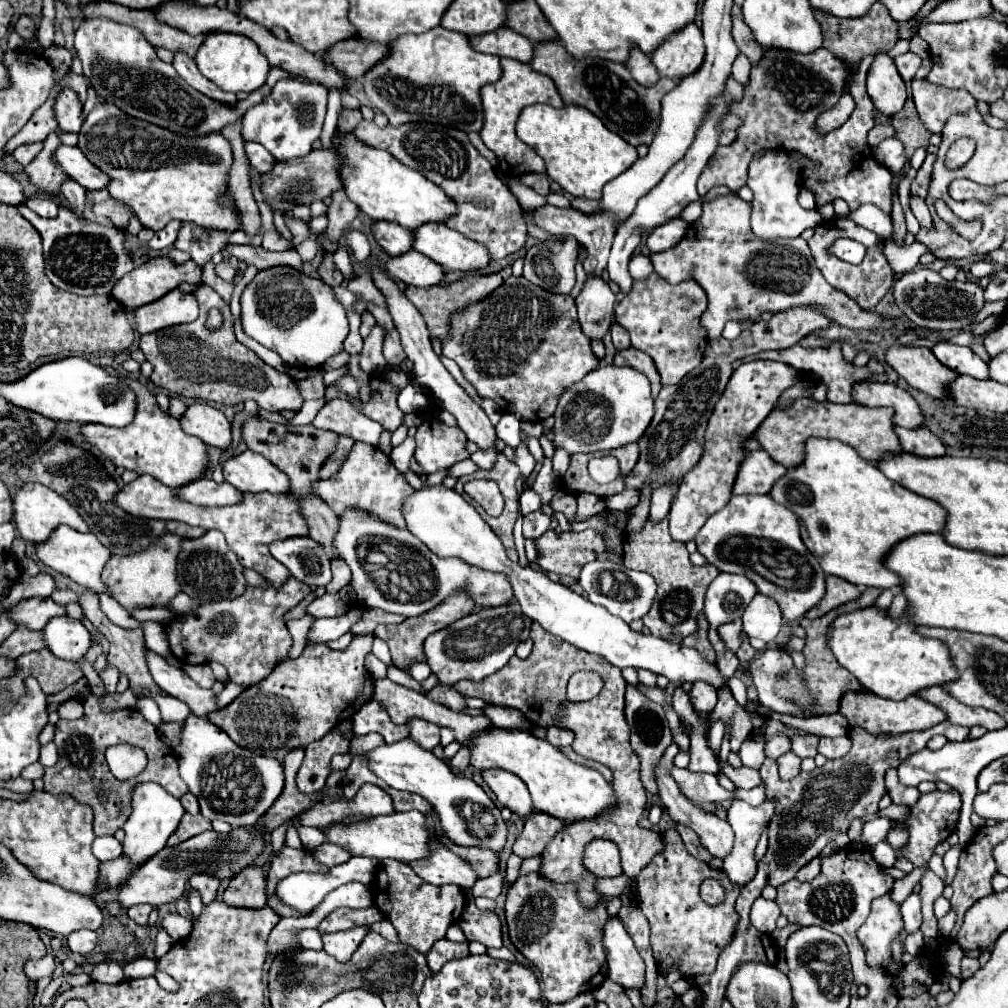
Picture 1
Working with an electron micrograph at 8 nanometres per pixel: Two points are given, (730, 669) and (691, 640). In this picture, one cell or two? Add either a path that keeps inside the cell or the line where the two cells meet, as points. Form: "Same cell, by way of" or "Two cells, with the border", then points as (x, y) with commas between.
Two cells, with the border (709, 626), (708, 639), (710, 640), (710, 643), (712, 644), (712, 647), (715, 649), (717, 655), (717, 661), (715, 663)

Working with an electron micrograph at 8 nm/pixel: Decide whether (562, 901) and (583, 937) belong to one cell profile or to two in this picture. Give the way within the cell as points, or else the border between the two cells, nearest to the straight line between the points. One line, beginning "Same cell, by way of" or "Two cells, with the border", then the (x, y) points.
Same cell, by way of (570, 922)

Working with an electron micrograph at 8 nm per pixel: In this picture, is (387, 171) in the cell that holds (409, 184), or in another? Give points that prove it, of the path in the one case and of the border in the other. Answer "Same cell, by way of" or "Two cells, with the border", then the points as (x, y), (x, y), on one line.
Same cell, by way of (394, 187)

